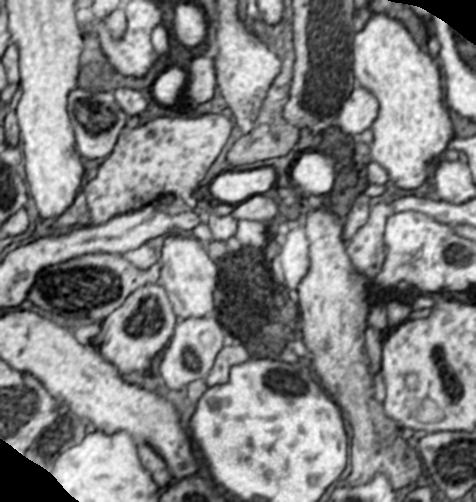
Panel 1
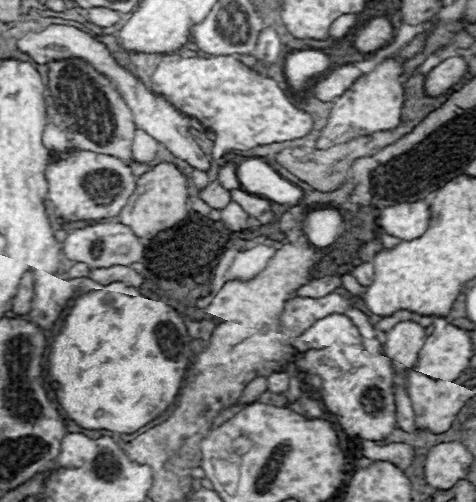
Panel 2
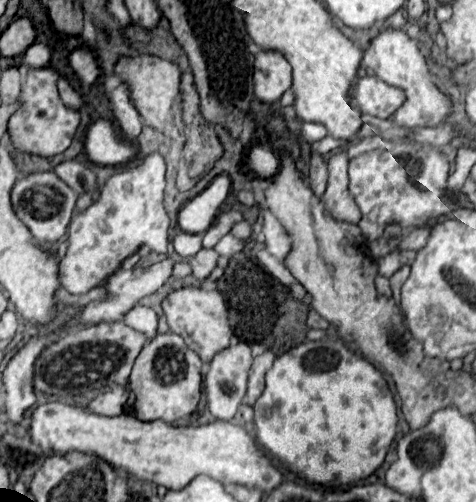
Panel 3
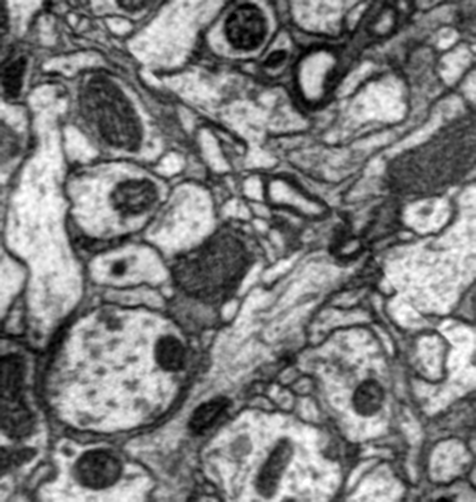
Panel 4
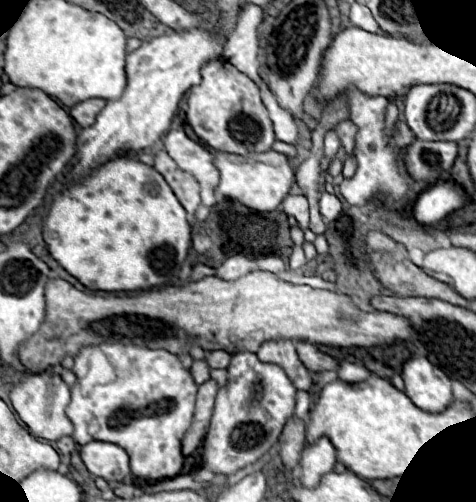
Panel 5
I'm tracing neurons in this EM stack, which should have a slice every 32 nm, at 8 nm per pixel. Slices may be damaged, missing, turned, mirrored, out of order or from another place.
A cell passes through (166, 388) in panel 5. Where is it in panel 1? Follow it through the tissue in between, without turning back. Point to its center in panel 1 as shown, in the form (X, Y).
(439, 358)

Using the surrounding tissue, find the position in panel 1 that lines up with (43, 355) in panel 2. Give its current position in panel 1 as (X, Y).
(221, 491)

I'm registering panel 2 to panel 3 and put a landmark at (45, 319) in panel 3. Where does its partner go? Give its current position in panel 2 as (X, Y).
(121, 54)

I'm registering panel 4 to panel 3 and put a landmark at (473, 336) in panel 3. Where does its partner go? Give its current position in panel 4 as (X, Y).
(229, 486)

